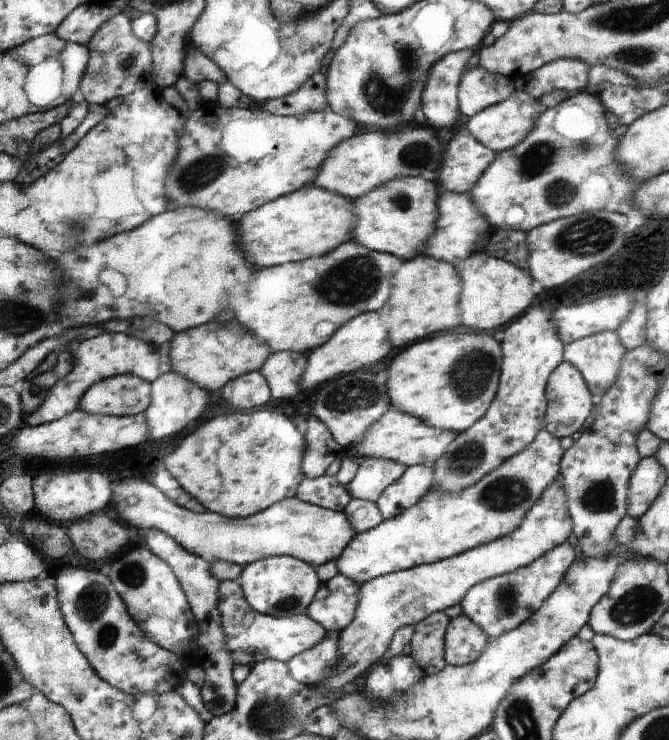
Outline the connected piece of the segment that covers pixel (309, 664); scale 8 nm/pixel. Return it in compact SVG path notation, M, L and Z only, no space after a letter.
M330 635L320 645L297 654L286 663L290 676L303 685L320 684L340 663L339 649L340 644L337 642L337 637Z

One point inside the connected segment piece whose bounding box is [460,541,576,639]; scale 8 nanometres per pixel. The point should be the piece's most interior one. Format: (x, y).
(499, 604)

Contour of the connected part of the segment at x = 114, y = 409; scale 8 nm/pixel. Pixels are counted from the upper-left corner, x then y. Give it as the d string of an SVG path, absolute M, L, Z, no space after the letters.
M133 374L98 381L80 402L84 412L114 417L144 413L150 405L150 382Z

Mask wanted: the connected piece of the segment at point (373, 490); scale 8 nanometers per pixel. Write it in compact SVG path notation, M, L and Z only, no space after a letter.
M363 457L358 471L347 484L352 499L364 499L376 503L382 493L400 480L407 466L385 458Z

